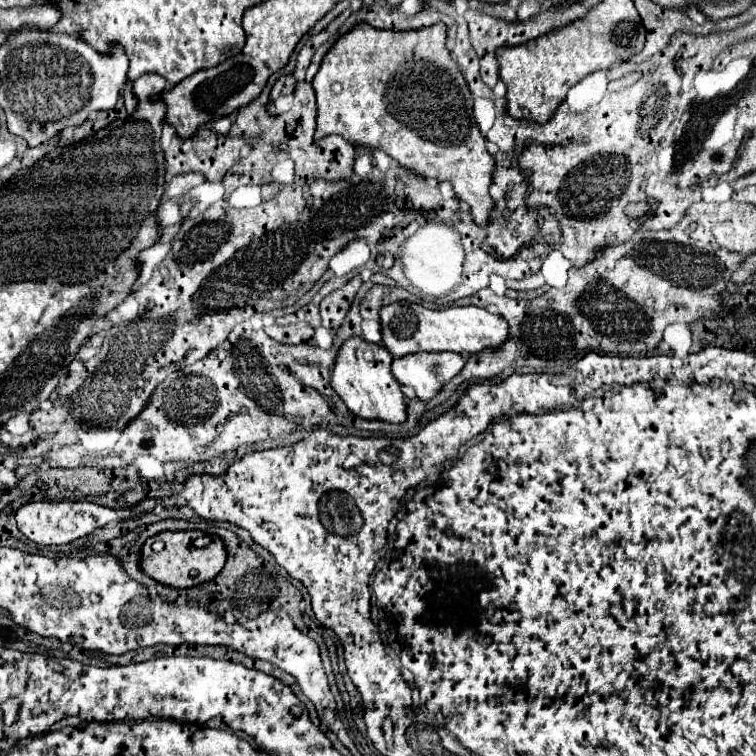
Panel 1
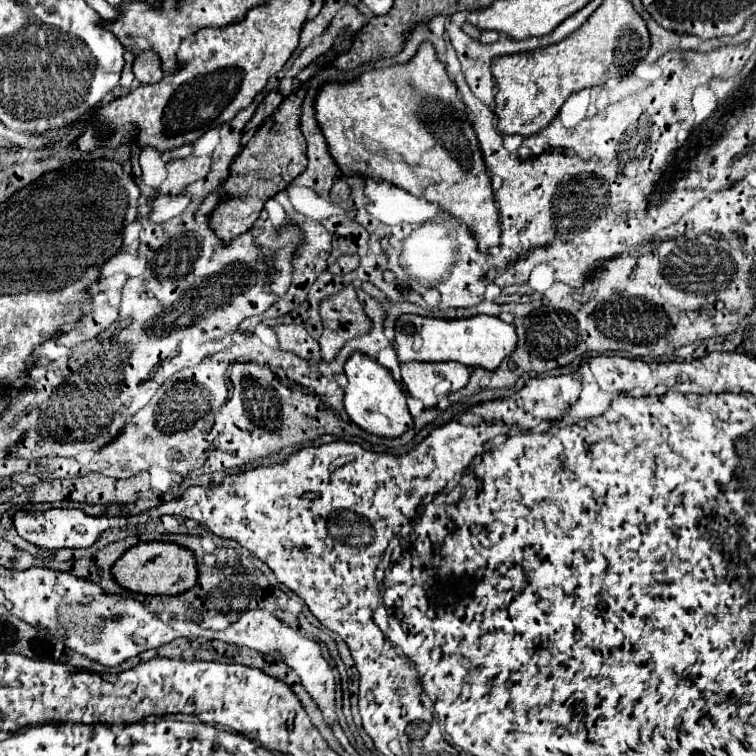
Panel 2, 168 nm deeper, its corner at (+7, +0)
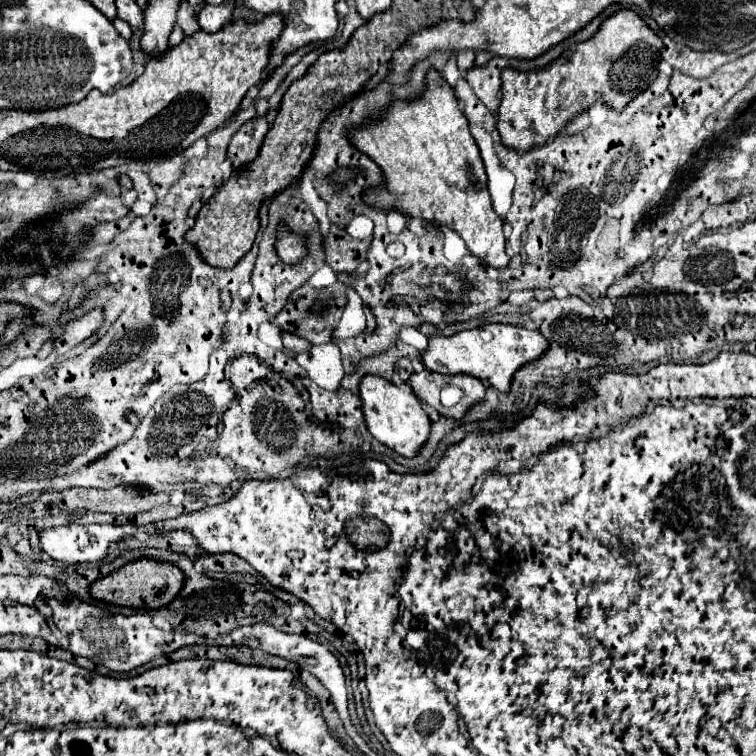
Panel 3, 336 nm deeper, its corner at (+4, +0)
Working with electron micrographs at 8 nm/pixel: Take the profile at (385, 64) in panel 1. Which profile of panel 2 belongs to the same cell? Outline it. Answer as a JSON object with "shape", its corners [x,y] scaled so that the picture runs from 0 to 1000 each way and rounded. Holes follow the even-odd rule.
{"shape":[[[567,54],[552,65],[541,86],[485,91],[462,110],[430,107],[414,144],[454,231],[488,231],[575,266],[620,298],[639,335],[660,324],[660,282],[634,187],[615,136]]]}

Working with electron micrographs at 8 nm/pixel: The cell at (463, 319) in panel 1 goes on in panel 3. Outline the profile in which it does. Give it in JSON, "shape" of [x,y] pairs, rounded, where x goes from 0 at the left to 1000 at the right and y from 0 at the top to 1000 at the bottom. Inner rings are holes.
{"shape":[[[651,427],[640,435],[608,438],[598,446],[569,446],[566,462],[558,467],[558,480],[563,483],[566,491],[585,496],[619,493],[624,499],[632,499],[635,504],[643,504],[643,509],[648,512],[672,520],[680,493],[690,488],[696,480],[714,475],[722,464],[725,464],[725,448],[720,448],[714,438],[698,438],[693,433]]]}

